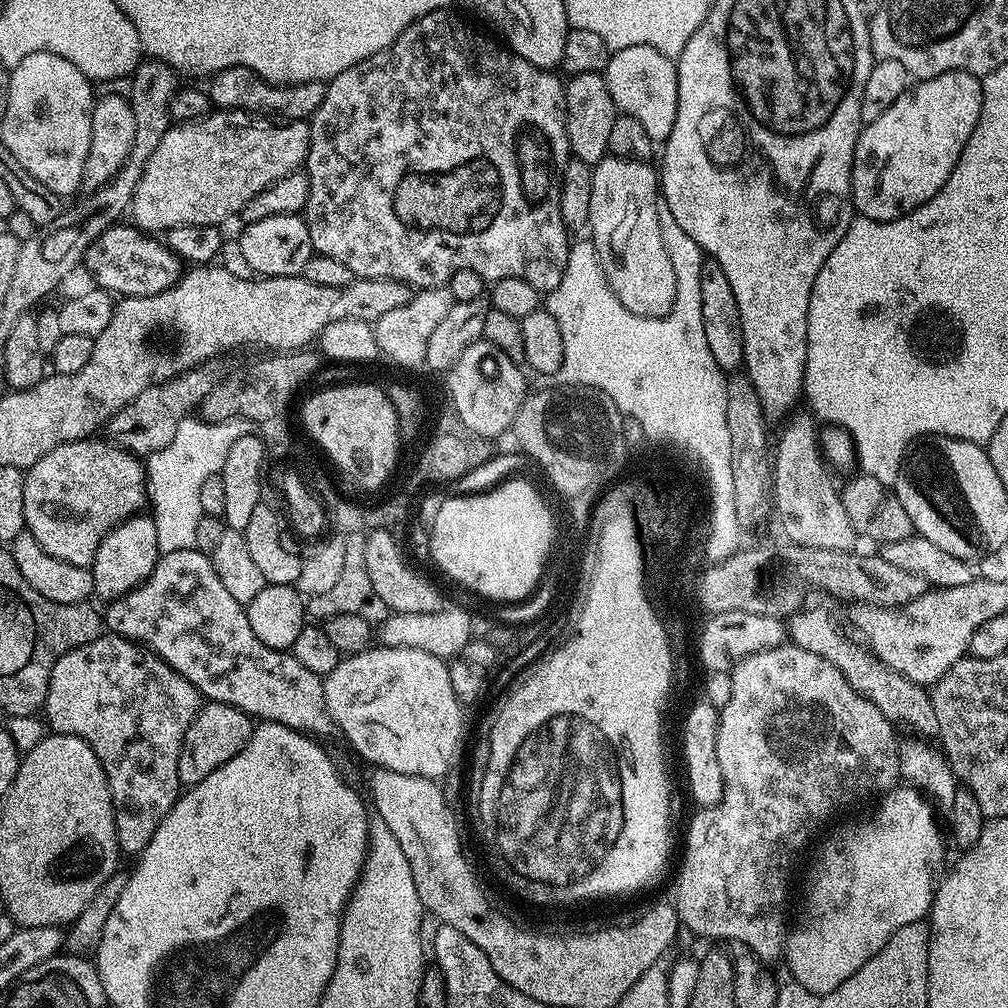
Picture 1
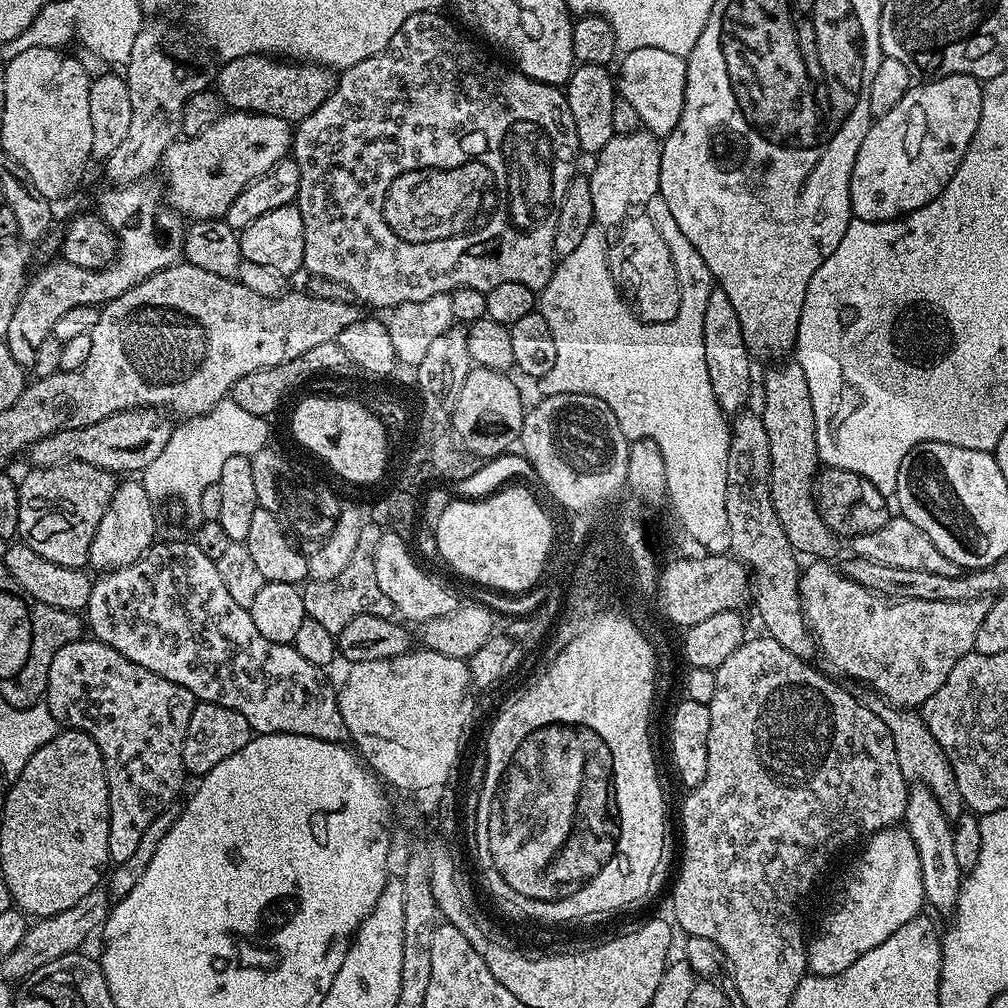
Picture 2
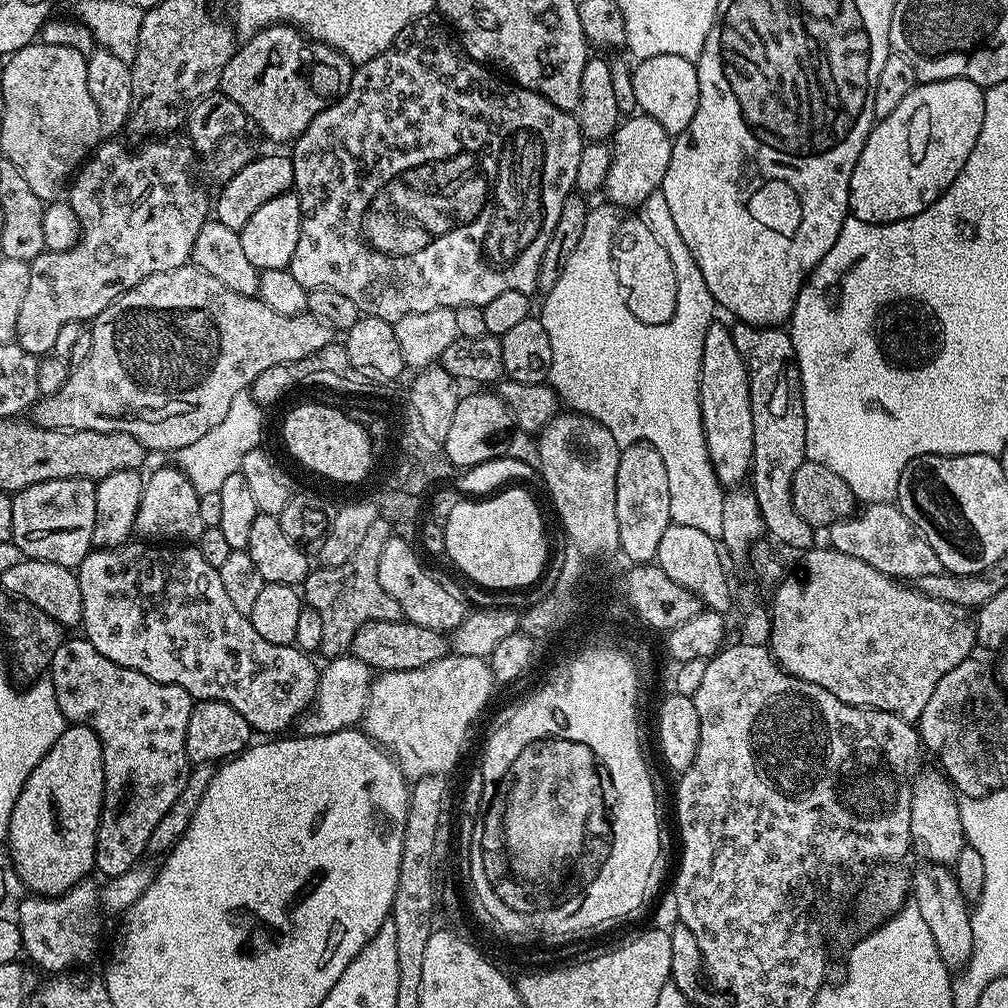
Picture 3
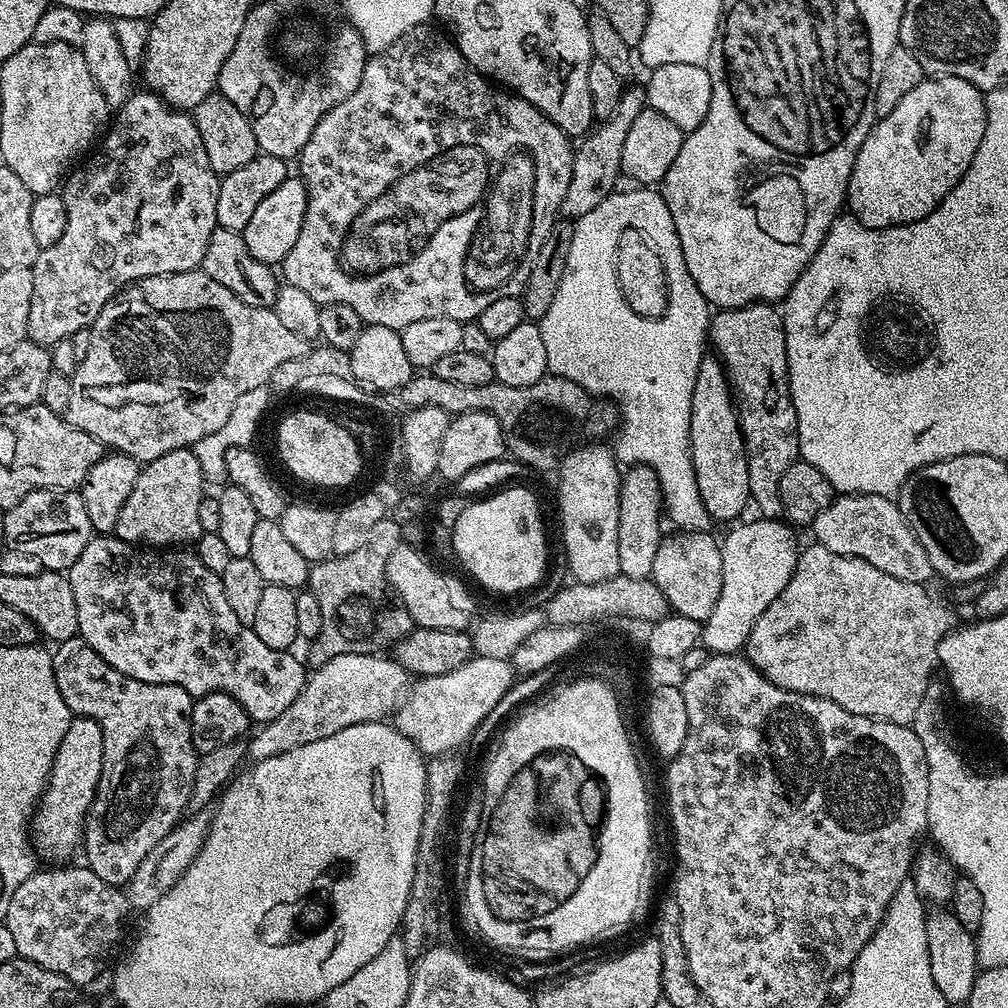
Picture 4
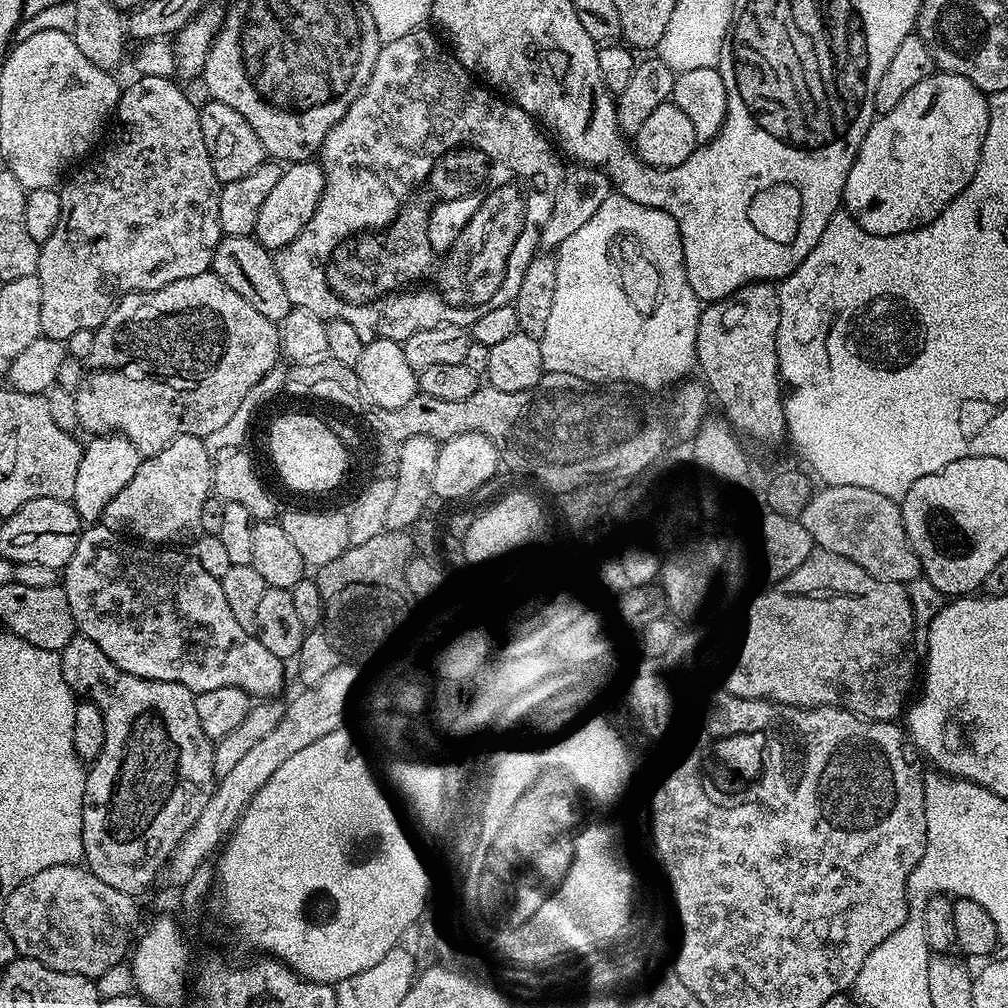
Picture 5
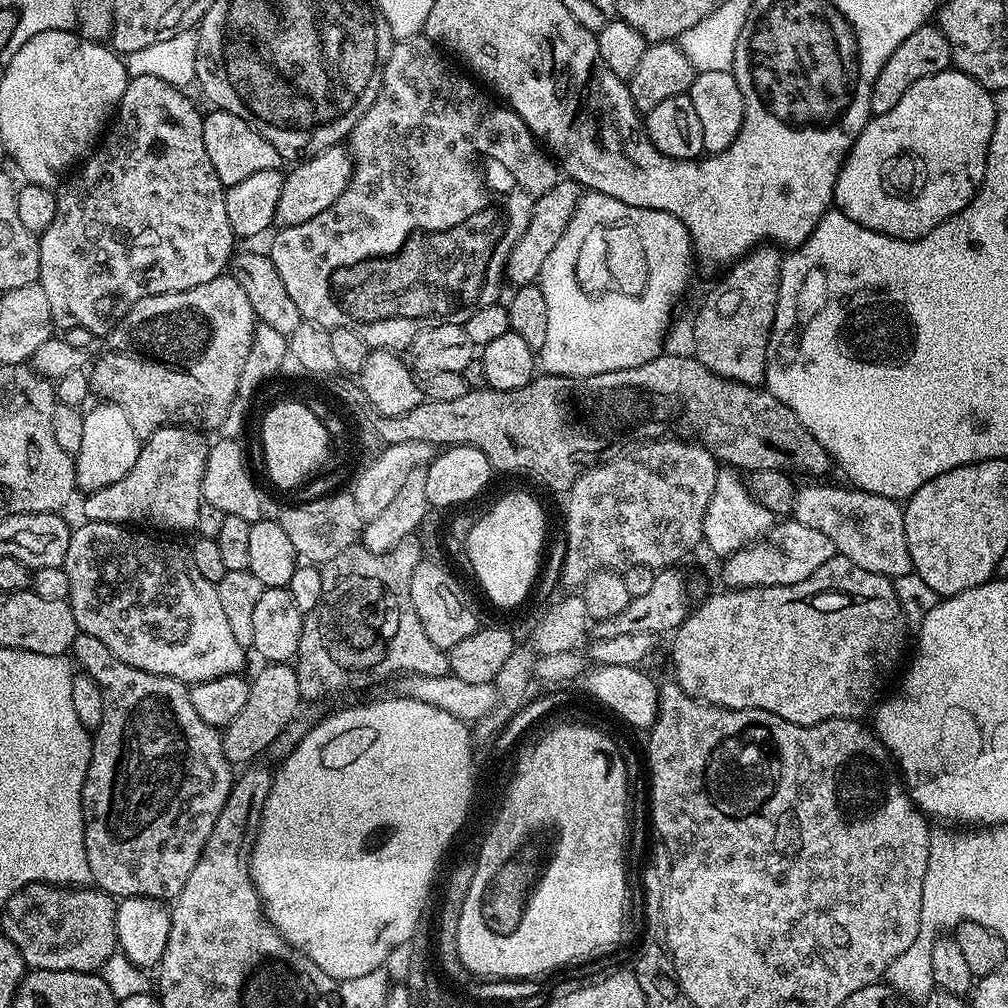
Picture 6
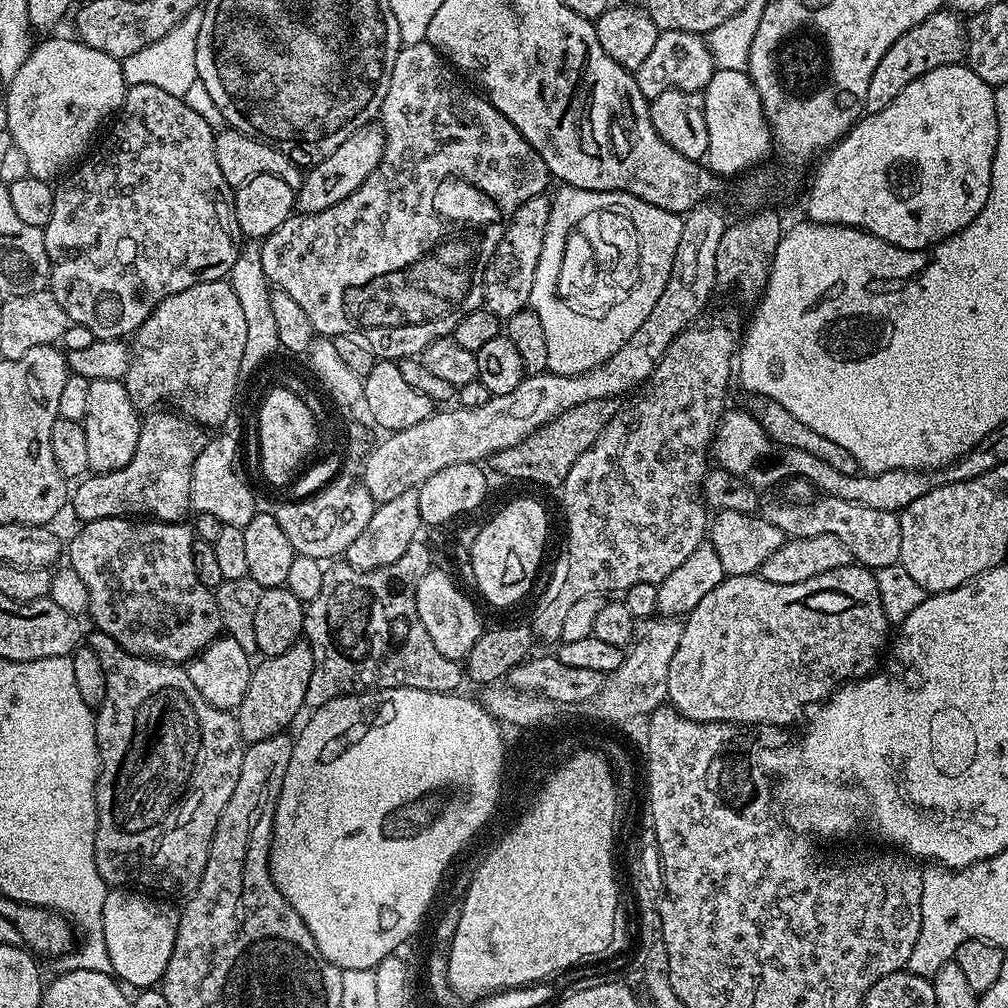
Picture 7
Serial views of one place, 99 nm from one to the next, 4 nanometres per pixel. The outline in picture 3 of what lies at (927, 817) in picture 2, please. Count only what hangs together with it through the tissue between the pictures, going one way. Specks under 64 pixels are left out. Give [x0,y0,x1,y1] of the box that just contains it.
[910,863,974,970]

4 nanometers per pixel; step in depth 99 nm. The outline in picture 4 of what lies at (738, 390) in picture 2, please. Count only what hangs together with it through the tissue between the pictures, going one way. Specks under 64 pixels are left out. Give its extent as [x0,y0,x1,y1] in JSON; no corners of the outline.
[690,354,750,522]

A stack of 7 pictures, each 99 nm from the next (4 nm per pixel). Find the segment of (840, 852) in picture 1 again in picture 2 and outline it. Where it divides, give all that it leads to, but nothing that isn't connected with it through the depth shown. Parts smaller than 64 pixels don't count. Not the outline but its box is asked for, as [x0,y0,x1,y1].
[808,827,925,976]

